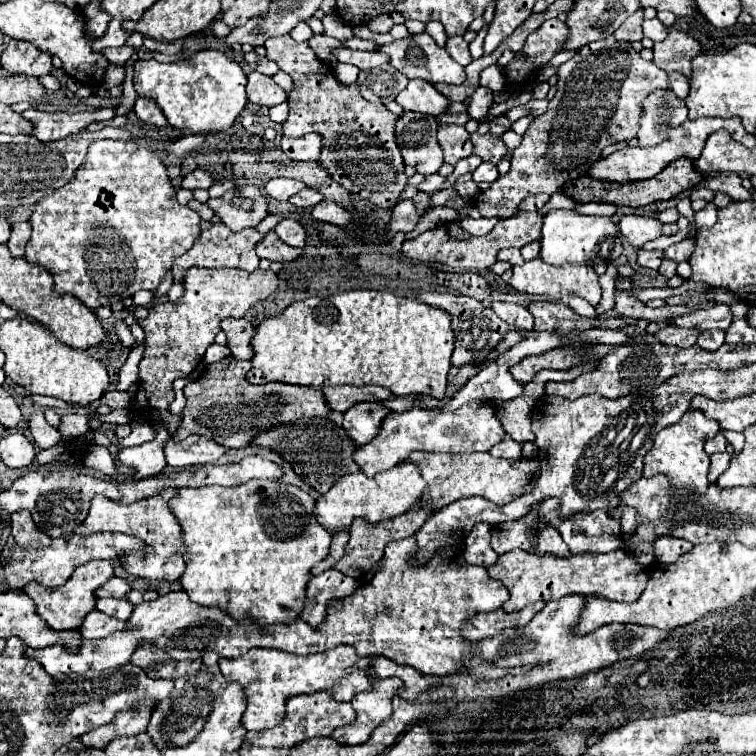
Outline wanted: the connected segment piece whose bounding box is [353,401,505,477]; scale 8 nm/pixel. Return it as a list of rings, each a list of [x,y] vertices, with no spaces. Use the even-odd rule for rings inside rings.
[[[469,401],[457,411],[441,413],[441,411],[425,411],[421,407],[411,407],[405,413],[391,413],[383,425],[379,435],[355,449],[355,463],[367,477],[373,477],[379,471],[387,471],[393,465],[407,459],[413,451],[431,451],[431,453],[477,453],[489,451],[493,445],[503,441],[505,433],[499,419],[493,413],[491,403],[485,401]]]

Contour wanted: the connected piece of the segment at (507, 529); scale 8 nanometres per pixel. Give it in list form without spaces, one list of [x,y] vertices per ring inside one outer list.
[[[535,503],[531,507],[531,511],[517,519],[517,521],[509,521],[503,525],[495,525],[493,527],[493,539],[491,539],[491,547],[501,555],[513,547],[519,547],[527,553],[553,553],[559,557],[567,557],[569,549],[565,545],[565,541],[559,537],[559,531],[547,523],[547,521],[539,521],[539,505]]]

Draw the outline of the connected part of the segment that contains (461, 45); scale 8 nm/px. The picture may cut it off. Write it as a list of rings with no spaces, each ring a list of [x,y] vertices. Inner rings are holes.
[[[449,37],[447,39],[447,53],[459,63],[459,65],[469,65],[473,59],[471,59],[471,53],[469,53],[469,43],[463,39],[463,37]]]

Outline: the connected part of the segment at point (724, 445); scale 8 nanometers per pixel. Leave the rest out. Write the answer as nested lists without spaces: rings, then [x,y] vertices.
[[[719,433],[717,437],[713,437],[713,439],[709,439],[705,443],[705,451],[707,451],[707,455],[713,455],[713,453],[733,453],[733,447],[729,447],[727,439]]]

